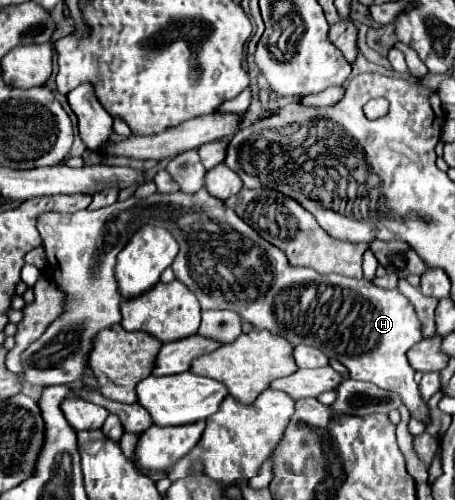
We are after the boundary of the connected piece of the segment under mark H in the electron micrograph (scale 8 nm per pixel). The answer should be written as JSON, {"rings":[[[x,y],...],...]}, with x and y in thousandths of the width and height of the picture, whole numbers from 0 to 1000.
{"rings":[[[444,378],[444,382],[426,386],[426,390],[413,390],[413,386],[391,382],[391,386],[369,386],[369,390],[360,390],[360,386],[338,386],[338,390],[321,394],[321,398],[286,394],[286,398],[277,398],[277,402],[255,402],[251,410],[229,414],[229,418],[215,418],[215,422],[180,418],[180,422],[167,422],[167,426],[97,426],[97,430],[88,434],[88,442],[84,442],[84,462],[88,462],[88,470],[92,470],[92,478],[97,478],[97,494],[101,494],[101,506],[105,506],[105,526],[110,526],[110,534],[114,534],[114,554],[119,554],[119,566],[145,586],[145,602],[141,602],[141,622],[136,622],[136,630],[132,630],[123,642],[114,642],[114,646],[105,650],[105,658],[92,666],[92,674],[88,674],[84,682],[75,682],[75,686],[53,702],[53,710],[48,710],[48,730],[53,730],[48,762],[53,762],[53,766],[70,766],[70,770],[101,774],[101,770],[119,770],[119,766],[163,766],[163,762],[180,762],[180,770],[202,774],[202,778],[215,782],[215,758],[211,758],[211,750],[202,746],[202,738],[198,738],[198,730],[193,730],[193,710],[198,710],[198,702],[202,702],[202,694],[207,694],[207,678],[211,678],[211,670],[215,670],[224,658],[246,654],[251,646],[264,642],[264,606],[268,606],[268,594],[259,590],[264,582],[259,582],[259,574],[255,574],[255,554],[251,554],[255,514],[259,514],[259,506],[273,498],[273,490],[281,486],[281,478],[303,462],[303,454],[312,454],[312,446],[316,446],[316,450],[356,450],[356,454],[365,454],[365,458],[382,470],[382,478],[387,478],[391,490],[396,490],[396,506],[391,506],[387,522],[378,526],[378,538],[382,538],[382,546],[387,546],[387,558],[400,562],[400,566],[431,590],[431,598],[440,602],[440,614],[444,614],[444,618],[505,618],[505,622],[519,622],[536,642],[554,646],[563,658],[589,658],[593,666],[607,666],[607,670],[629,674],[646,694],[651,694],[655,686],[673,686],[673,690],[690,690],[690,694],[699,694],[721,718],[743,718],[743,722],[765,738],[765,746],[769,746],[774,758],[787,758],[787,762],[813,762],[813,766],[826,766],[826,770],[840,774],[840,778],[870,782],[870,786],[884,794],[884,806],[901,818],[905,834],[914,834],[914,838],[923,838],[932,850],[941,850],[941,814],[936,814],[936,806],[923,798],[919,766],[910,762],[914,742],[901,734],[897,714],[892,714],[897,698],[901,698],[905,690],[914,690],[914,686],[927,678],[927,646],[923,646],[923,638],[919,638],[919,630],[914,630],[914,622],[910,622],[910,610],[905,610],[879,582],[848,582],[848,578],[835,578],[835,574],[826,574],[822,566],[813,566],[813,562],[804,562],[804,558],[769,558],[769,554],[752,554],[752,550],[703,550],[703,546],[695,546],[690,538],[642,534],[642,530],[629,522],[624,506],[620,506],[611,494],[602,494],[602,490],[593,490],[589,482],[580,482],[580,478],[576,478],[554,454],[545,454],[545,450],[541,450],[541,446],[536,446],[536,442],[532,442],[505,414],[497,414],[492,402],[466,394],[453,378]]]}

